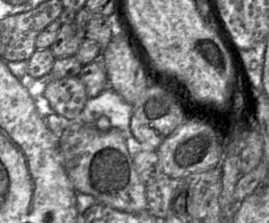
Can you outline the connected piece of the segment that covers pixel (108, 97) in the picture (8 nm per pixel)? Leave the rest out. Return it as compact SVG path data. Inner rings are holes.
M107 86L97 97L89 98L77 121L87 126L95 126L95 122L106 116L111 127L124 135L131 135L130 121L133 106L126 102L111 86Z

